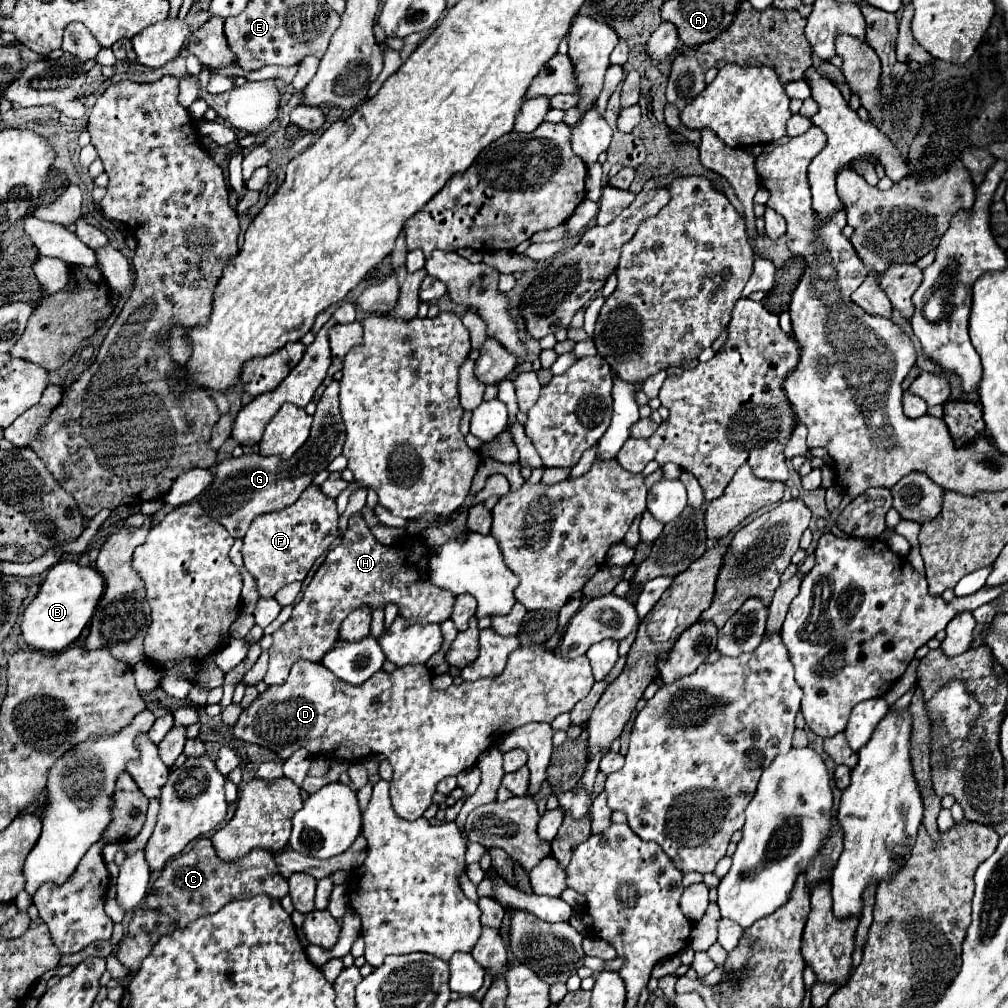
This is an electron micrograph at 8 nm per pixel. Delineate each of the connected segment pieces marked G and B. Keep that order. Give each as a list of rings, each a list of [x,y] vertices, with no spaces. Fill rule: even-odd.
[[[332,381],[326,387],[324,395],[318,401],[308,441],[290,459],[282,461],[276,457],[262,457],[258,453],[244,453],[238,459],[220,461],[216,465],[214,481],[196,499],[202,505],[204,515],[222,523],[232,537],[244,537],[254,517],[292,505],[300,497],[300,493],[312,483],[314,475],[326,469],[328,463],[342,451],[344,423],[338,409],[338,389],[338,381]]]
[[[62,561],[48,569],[46,579],[40,585],[38,595],[24,609],[20,631],[24,641],[36,651],[60,653],[70,643],[78,639],[86,623],[90,621],[100,597],[104,591],[104,579],[96,573],[94,567],[80,567],[78,563]]]

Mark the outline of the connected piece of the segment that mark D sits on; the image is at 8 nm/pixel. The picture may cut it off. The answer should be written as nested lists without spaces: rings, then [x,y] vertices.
[[[544,645],[516,649],[508,657],[504,673],[496,677],[478,679],[472,683],[464,681],[460,685],[450,685],[444,691],[432,689],[430,681],[432,675],[426,665],[406,665],[398,667],[392,673],[380,669],[366,683],[354,687],[338,679],[324,665],[298,659],[292,665],[286,683],[268,687],[250,703],[250,707],[242,711],[242,715],[234,723],[234,737],[268,747],[276,751],[280,759],[288,759],[298,747],[306,747],[310,753],[342,751],[342,759],[346,761],[354,761],[356,757],[362,759],[370,753],[382,753],[394,769],[390,797],[396,805],[396,813],[412,821],[422,817],[422,813],[430,807],[438,781],[470,769],[484,749],[490,749],[498,743],[500,733],[504,735],[532,721],[552,723],[556,715],[570,711],[580,699],[584,699],[594,685],[592,669],[586,655],[564,659],[552,651],[546,651]]]

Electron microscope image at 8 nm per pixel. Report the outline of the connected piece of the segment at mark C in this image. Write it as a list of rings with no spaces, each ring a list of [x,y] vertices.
[[[202,837],[188,853],[174,857],[162,869],[162,875],[154,881],[144,903],[136,907],[132,923],[128,927],[128,935],[116,949],[116,957],[124,967],[136,971],[160,937],[172,933],[176,927],[184,927],[186,923],[202,915],[216,913],[230,901],[248,899],[260,893],[272,899],[282,899],[284,895],[288,895],[288,881],[278,873],[272,851],[256,849],[232,863],[226,863],[216,855],[210,839]]]

